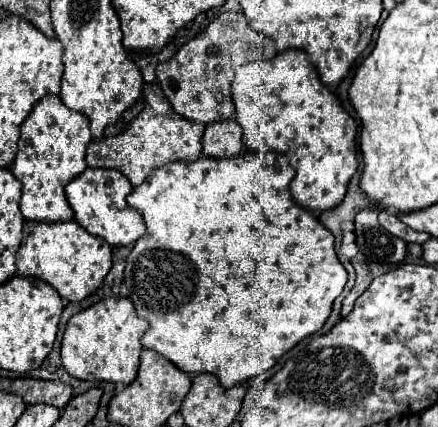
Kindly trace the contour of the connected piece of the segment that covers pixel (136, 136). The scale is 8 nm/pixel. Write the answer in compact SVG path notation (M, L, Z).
M145 84L143 86L143 110L137 118L127 126L125 132L117 134L115 138L101 138L91 140L87 146L87 164L91 168L113 168L121 170L133 186L141 184L153 168L167 164L171 160L197 160L201 156L201 138L203 138L203 124L181 118L165 98L159 84Z

